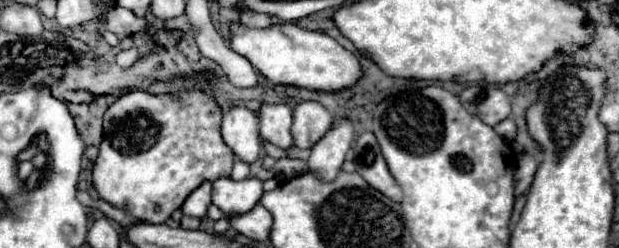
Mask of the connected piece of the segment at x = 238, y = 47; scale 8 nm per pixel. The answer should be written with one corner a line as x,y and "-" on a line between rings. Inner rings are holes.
231,25
231,49
247,57
271,83
293,85
313,91
341,91
353,87
363,75
363,67
355,53
341,47
329,35
315,35
315,31
297,25
271,25
267,29
247,29

